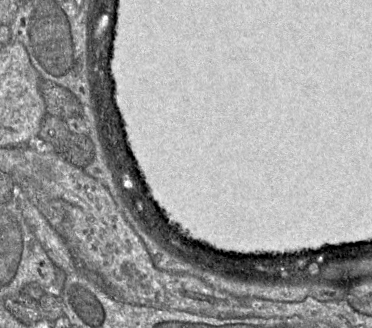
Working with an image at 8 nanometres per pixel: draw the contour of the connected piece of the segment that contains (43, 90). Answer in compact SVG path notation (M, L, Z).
M41 79L39 90L45 102L47 114L62 120L81 116L81 105L77 98L67 89L55 83Z

